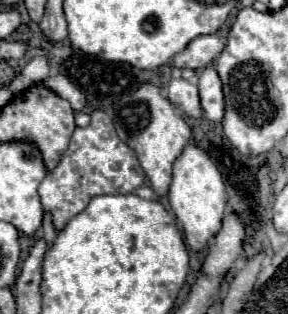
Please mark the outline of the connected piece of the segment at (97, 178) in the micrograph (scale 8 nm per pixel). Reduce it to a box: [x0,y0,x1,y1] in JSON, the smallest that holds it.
[39,110,145,232]

